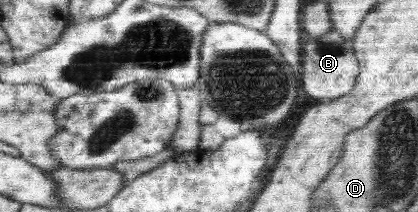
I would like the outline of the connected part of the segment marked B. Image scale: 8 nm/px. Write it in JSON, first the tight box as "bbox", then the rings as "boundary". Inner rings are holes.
{"bbox":[300,29,361,101],"boundary":[[[330,29],[324,34],[307,37],[301,46],[301,51],[300,74],[302,90],[308,94],[308,96],[312,96],[312,98],[328,98],[328,101],[332,101],[336,98],[344,97],[345,94],[354,90],[361,68],[352,40],[342,37],[342,35],[340,35],[338,31],[334,31],[334,29]]]}

